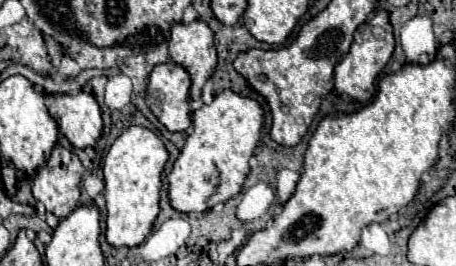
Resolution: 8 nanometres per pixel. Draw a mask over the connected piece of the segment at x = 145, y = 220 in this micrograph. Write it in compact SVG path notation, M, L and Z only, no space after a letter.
M143 127L125 129L103 161L103 181L105 181L105 203L107 203L107 231L105 241L119 247L135 247L145 241L151 233L153 221L159 213L159 191L161 191L161 175L167 163L167 151L155 133Z

